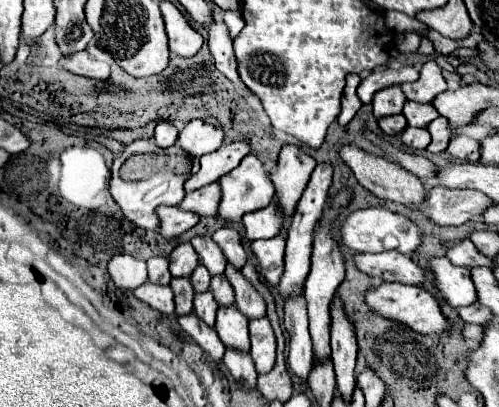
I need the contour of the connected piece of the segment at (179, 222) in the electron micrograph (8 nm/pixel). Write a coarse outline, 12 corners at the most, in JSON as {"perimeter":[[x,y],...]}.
{"perimeter":[[179,207],[155,209],[157,231],[167,241],[189,231],[199,215]]}

